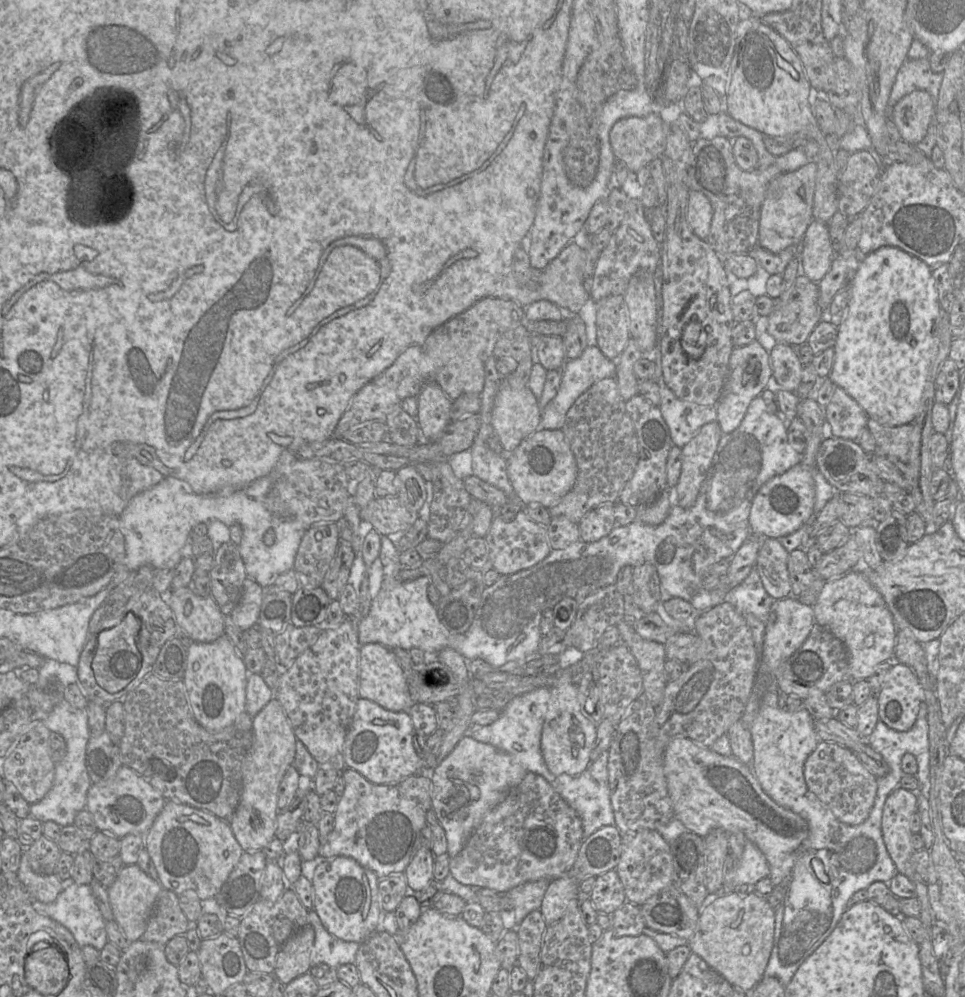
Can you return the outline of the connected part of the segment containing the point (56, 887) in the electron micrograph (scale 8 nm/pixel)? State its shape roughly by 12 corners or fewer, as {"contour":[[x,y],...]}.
{"contour":[[25,849],[17,877],[35,900],[54,902],[64,888],[56,874],[35,873]]}

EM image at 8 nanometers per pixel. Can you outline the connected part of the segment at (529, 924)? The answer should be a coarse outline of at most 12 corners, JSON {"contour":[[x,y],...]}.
{"contour":[[538,909],[516,929],[517,965],[532,981],[547,924]]}

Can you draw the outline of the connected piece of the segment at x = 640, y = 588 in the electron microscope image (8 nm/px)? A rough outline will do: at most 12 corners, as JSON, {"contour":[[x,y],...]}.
{"contour":[[649,563],[633,567],[635,605],[645,615],[661,599],[660,578]]}

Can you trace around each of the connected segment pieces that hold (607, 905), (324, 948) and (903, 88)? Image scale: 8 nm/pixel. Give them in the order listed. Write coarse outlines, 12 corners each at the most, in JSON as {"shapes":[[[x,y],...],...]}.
{"shapes":[[[615,869],[596,876],[589,894],[598,913],[625,901]],[[314,909],[308,923],[315,940],[310,966],[354,963],[361,943],[329,933]],[[928,58],[906,59],[896,75],[888,108],[915,90],[936,103],[943,72]]]}

